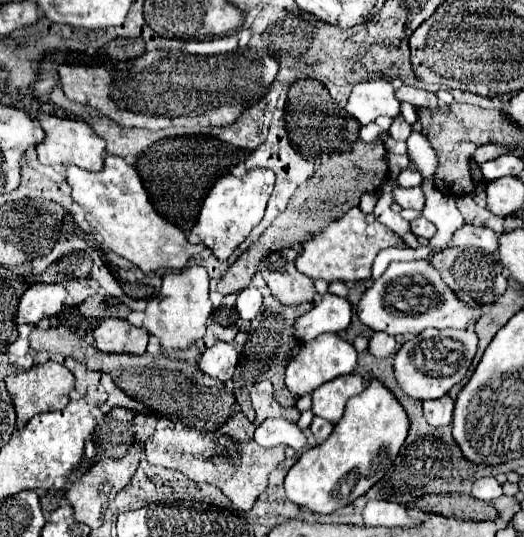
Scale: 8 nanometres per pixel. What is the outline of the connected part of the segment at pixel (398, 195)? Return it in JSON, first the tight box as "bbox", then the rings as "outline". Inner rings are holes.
{"bbox":[393,180,425,210],"outline":[[[393,180],[393,200],[401,206],[401,208],[413,208],[413,210],[423,210],[425,206],[425,196],[421,186],[413,186],[413,188],[403,188],[397,184],[397,180]]]}

